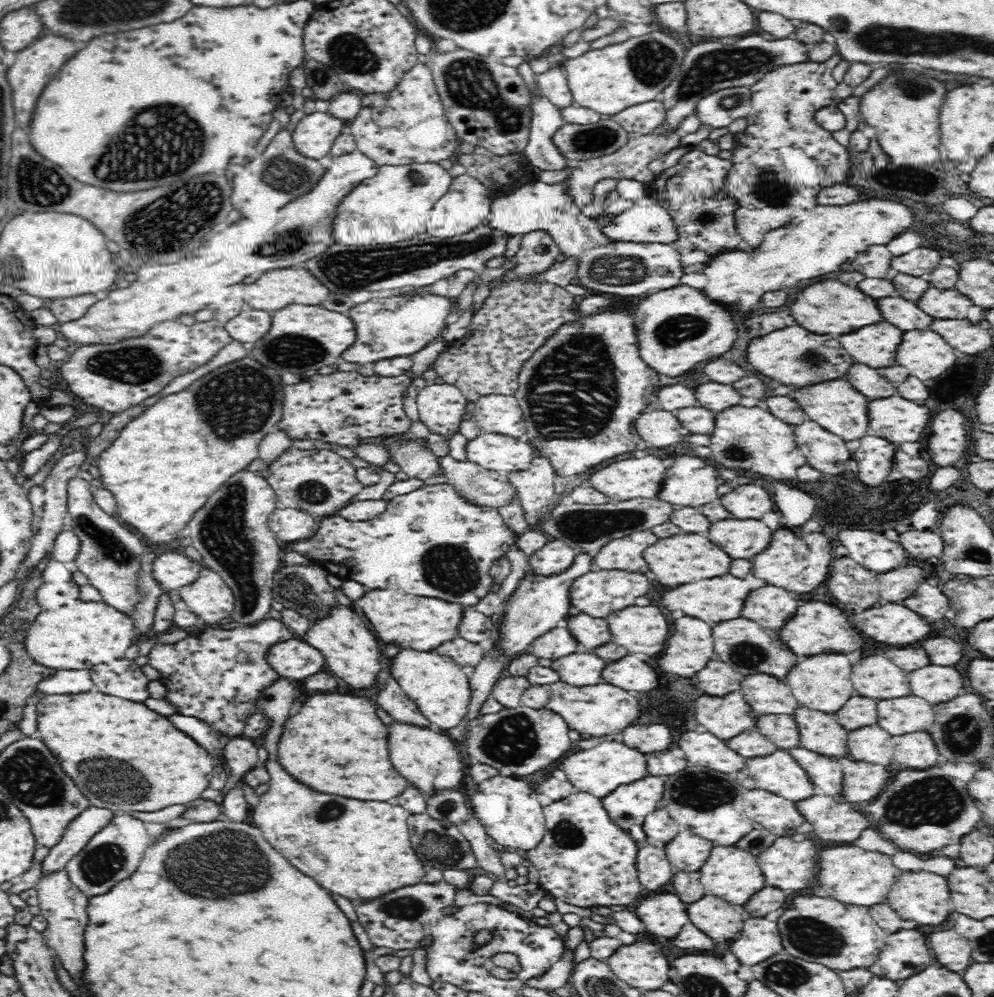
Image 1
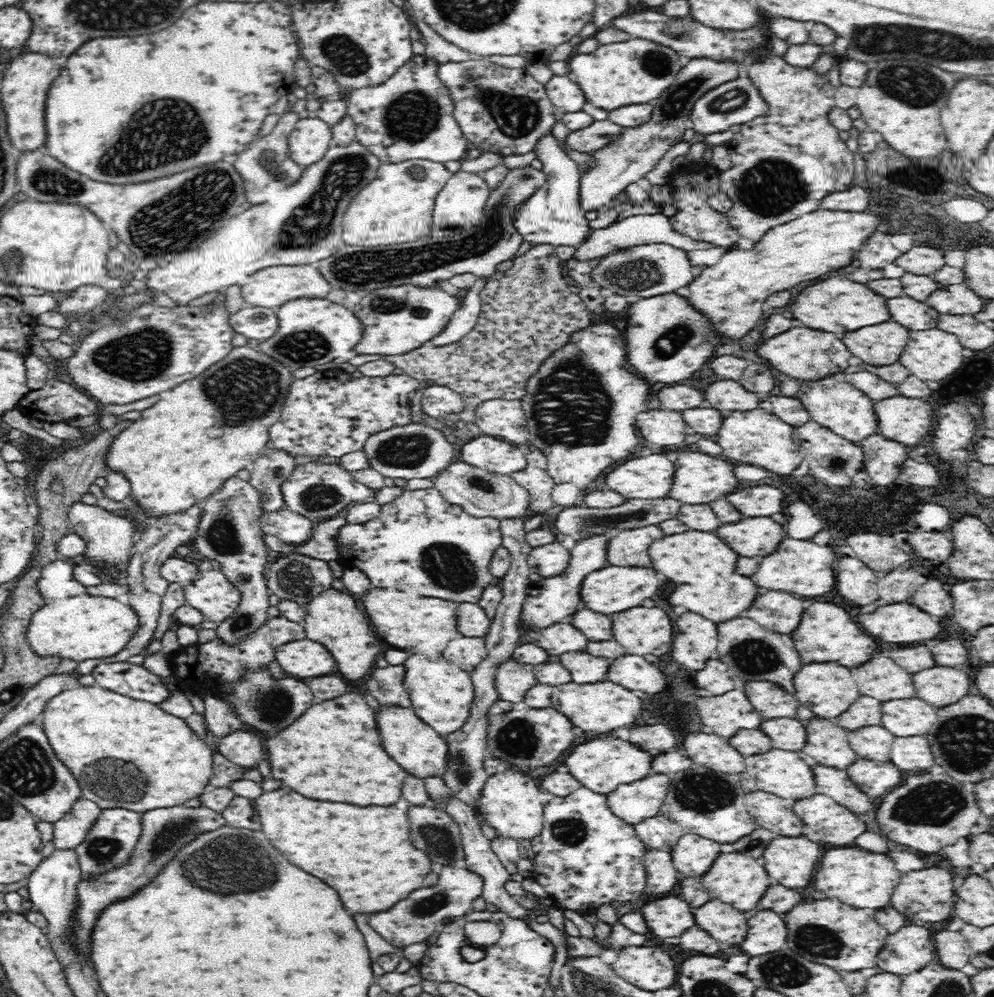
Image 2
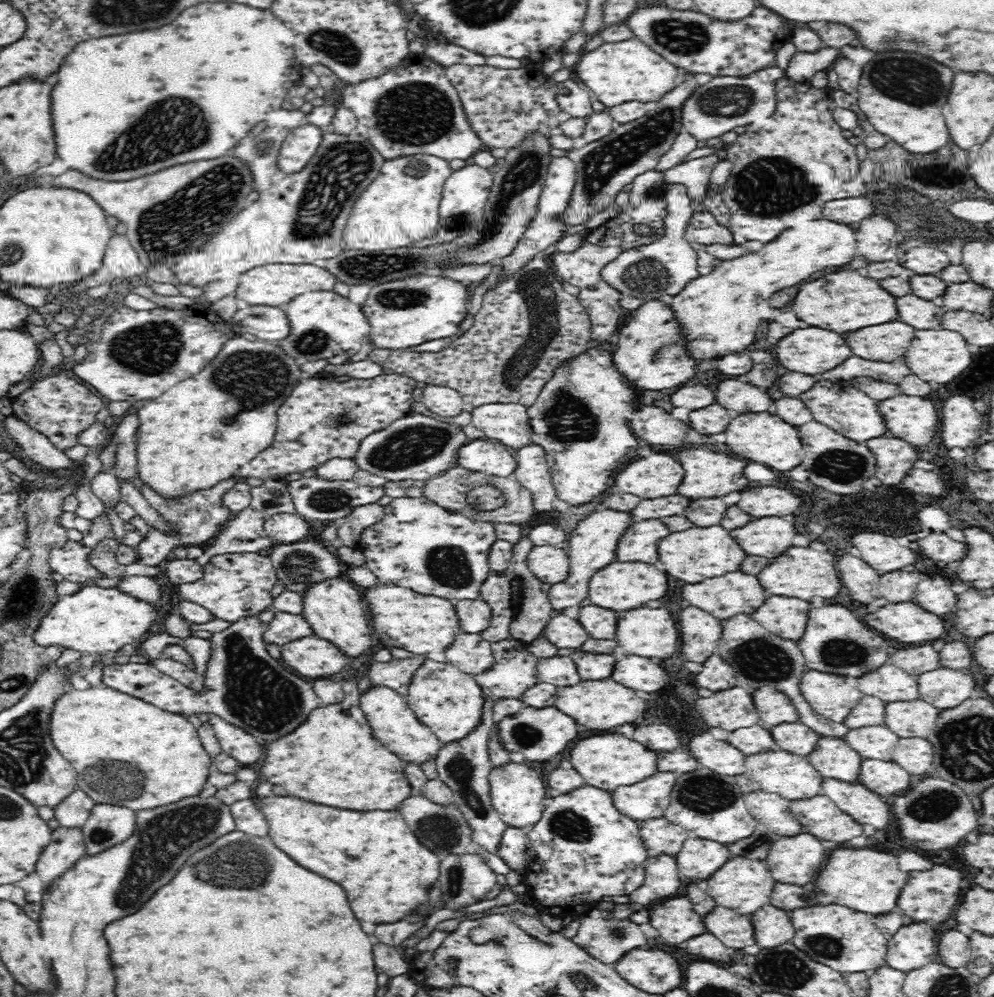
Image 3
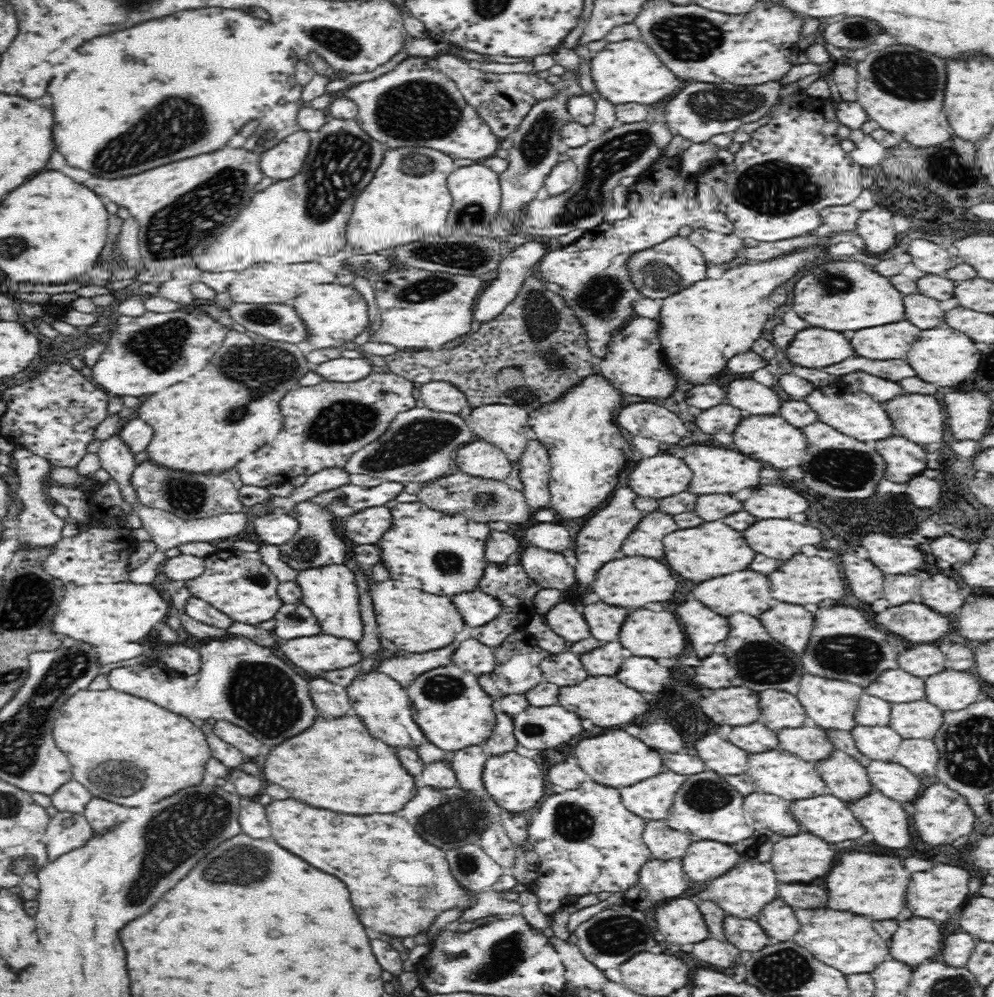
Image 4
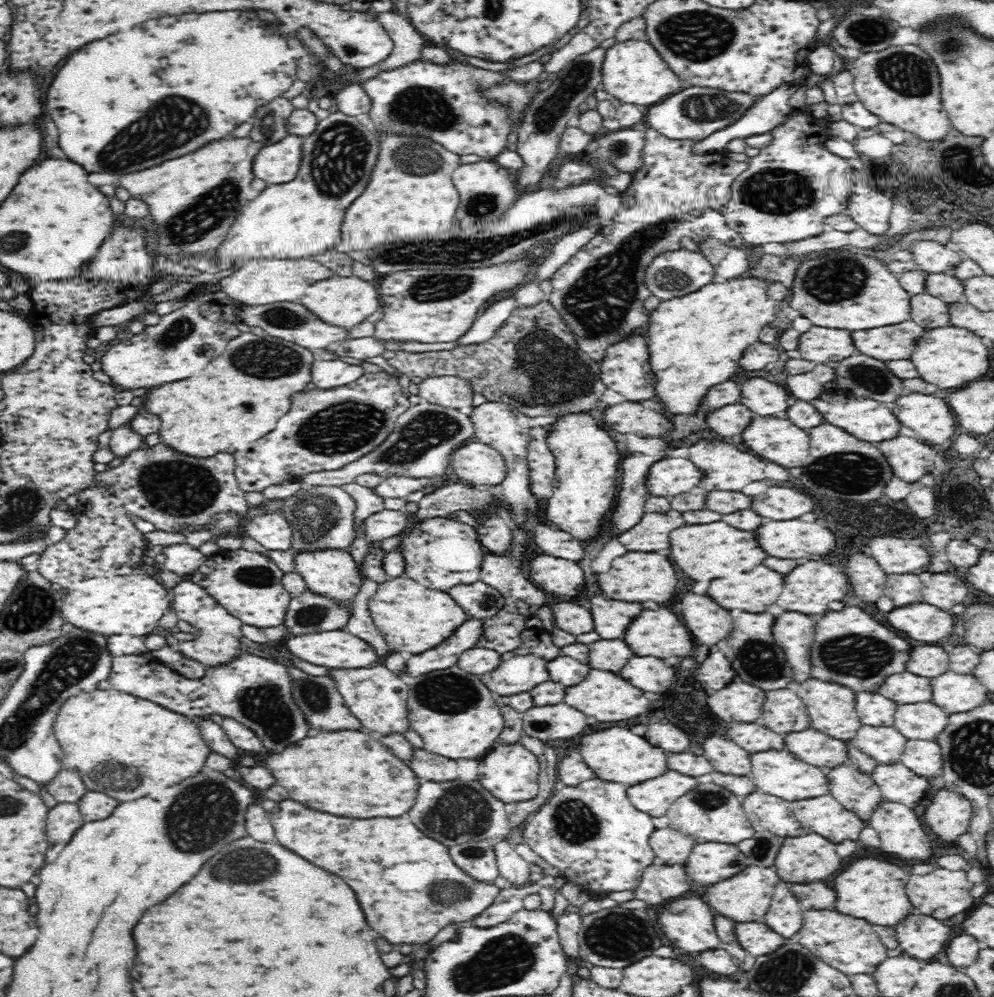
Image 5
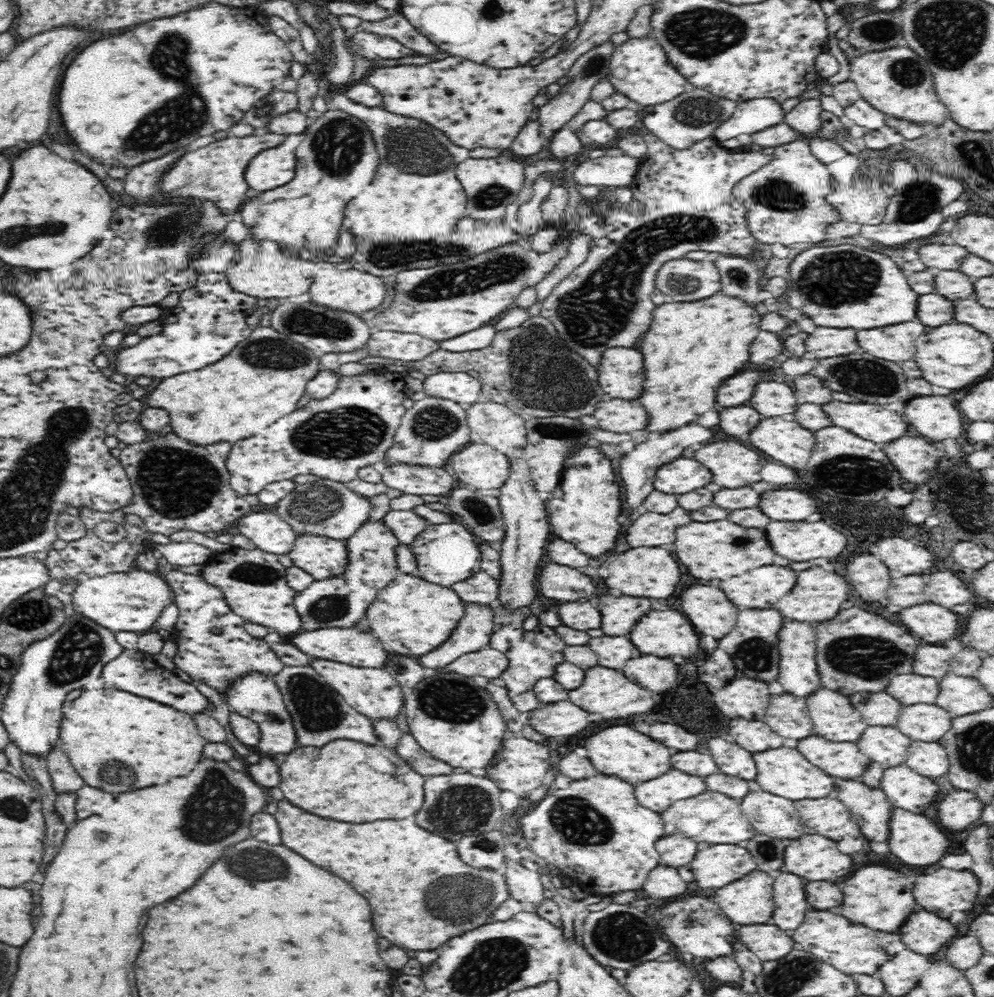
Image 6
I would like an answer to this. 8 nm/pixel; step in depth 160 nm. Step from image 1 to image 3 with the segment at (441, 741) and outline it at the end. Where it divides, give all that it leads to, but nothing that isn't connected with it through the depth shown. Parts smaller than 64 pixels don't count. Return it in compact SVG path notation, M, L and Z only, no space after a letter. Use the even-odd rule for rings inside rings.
M371 685L368 690L360 692L359 706L374 732L374 738L378 738L388 750L394 750L394 754L397 754L402 760L421 764L427 758L436 758L442 743L426 725L416 718L405 696L402 696L397 690L389 686Z

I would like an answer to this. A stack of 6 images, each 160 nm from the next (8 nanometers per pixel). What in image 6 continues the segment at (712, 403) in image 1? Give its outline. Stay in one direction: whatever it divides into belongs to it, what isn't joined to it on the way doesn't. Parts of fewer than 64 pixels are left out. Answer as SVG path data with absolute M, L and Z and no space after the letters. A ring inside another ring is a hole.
M779 379L760 382L758 390L754 392L754 398L750 400L750 406L754 406L760 414L764 414L764 417L791 418L798 408L799 402L793 386L780 382Z

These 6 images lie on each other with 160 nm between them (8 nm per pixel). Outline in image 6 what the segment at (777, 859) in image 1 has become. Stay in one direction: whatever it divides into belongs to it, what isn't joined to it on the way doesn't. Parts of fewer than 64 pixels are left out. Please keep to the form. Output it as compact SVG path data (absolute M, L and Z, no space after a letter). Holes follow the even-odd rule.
M810 832L788 844L786 870L808 880L838 882L854 870L854 862L838 850L836 842Z

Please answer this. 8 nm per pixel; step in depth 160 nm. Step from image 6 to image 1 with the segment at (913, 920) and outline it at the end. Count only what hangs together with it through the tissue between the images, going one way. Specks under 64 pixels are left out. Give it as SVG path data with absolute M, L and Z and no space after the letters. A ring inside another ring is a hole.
M900 930L890 938L886 938L886 946L878 955L878 960L867 969L874 975L898 981L918 974L918 971L924 970L930 964L932 964L932 952L926 943L926 936L920 930Z

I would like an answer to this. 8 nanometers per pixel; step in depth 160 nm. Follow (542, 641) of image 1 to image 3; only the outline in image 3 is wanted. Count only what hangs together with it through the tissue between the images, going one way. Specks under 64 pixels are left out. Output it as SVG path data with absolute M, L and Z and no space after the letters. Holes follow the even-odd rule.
M558 612L546 623L543 636L548 637L558 649L578 650L588 640L589 634L578 619Z

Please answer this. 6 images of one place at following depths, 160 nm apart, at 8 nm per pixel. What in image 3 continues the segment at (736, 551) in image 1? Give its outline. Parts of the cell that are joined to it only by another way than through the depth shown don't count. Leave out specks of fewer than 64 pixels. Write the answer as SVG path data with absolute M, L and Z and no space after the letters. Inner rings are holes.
M758 518L748 526L730 532L738 538L738 544L748 552L764 558L778 558L792 548L792 540L798 536L798 528L782 518Z

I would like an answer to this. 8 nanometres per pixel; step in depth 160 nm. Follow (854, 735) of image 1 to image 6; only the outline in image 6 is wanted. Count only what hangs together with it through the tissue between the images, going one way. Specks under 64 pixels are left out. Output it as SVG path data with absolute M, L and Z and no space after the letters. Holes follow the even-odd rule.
M868 725L856 744L862 753L887 769L905 762L911 741L897 726Z

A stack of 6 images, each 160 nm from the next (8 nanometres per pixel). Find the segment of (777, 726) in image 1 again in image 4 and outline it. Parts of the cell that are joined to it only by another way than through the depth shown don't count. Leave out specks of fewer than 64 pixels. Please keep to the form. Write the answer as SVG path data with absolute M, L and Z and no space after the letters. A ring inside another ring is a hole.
M810 723L798 728L782 729L782 732L777 732L777 735L782 749L806 762L830 758L836 750L829 734L823 728Z

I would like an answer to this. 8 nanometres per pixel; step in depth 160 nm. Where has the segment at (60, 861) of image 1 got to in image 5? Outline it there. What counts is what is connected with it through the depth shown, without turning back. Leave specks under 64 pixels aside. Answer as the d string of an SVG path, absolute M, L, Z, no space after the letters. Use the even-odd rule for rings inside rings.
M62 768L46 784L47 792L58 802L77 803L88 788L75 770Z

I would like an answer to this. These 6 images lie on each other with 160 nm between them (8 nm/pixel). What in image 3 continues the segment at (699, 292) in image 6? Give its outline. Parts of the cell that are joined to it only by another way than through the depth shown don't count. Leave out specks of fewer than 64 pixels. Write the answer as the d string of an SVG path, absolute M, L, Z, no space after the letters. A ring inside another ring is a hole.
M666 184L666 202L669 206L667 229L656 242L623 252L614 262L602 269L602 277L624 296L652 301L663 296L676 296L690 281L698 278L696 246L685 237L693 209L684 184Z

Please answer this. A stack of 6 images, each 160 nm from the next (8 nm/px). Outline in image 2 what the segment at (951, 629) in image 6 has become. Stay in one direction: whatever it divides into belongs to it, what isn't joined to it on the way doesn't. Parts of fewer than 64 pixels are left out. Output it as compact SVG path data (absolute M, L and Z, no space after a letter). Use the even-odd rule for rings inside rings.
M890 604L872 614L860 614L860 624L884 642L914 644L940 634L940 624L914 604Z

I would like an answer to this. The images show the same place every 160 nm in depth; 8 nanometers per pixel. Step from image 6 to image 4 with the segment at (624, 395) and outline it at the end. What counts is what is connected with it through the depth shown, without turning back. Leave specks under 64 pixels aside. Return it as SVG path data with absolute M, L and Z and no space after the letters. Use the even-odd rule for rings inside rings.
M638 316L634 318L636 320L630 322L626 330L617 331L611 338L609 350L598 366L601 370L600 375L619 394L634 394L642 398L668 398L674 392L676 382L670 370L666 370L662 362L662 354L658 354L660 346L657 321L638 318Z

